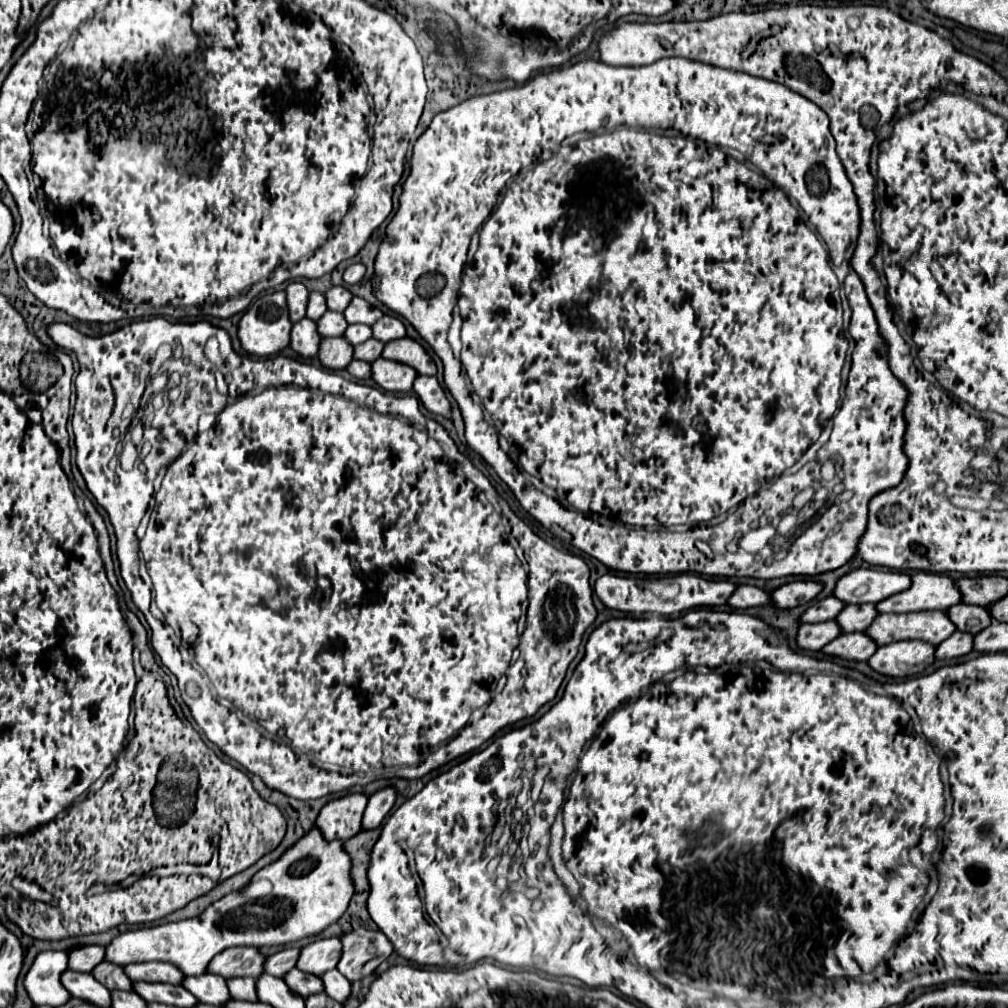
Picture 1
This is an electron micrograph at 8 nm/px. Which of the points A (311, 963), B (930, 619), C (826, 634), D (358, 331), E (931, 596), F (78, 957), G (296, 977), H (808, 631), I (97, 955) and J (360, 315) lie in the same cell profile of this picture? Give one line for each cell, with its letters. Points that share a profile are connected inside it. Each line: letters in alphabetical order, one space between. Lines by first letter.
A
B
C H
D
E
F I
G
J

